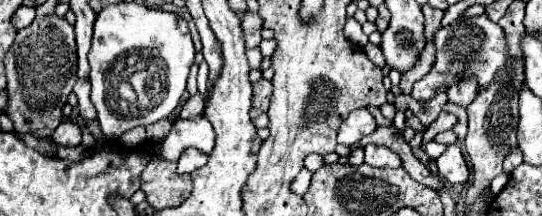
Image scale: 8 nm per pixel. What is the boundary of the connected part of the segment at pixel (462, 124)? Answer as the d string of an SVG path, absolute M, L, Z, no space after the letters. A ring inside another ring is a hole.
M445 105L445 109L457 115L457 123L455 123L453 131L457 133L459 141L463 141L468 132L468 116L467 113L465 113L465 109L461 109L461 107L455 107L455 105Z

